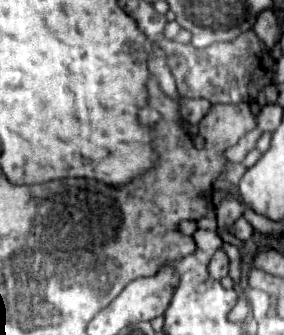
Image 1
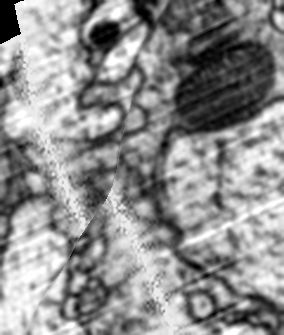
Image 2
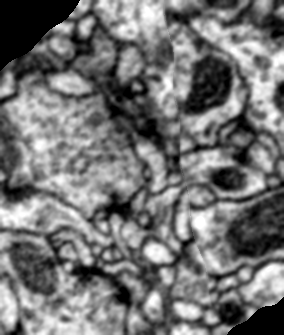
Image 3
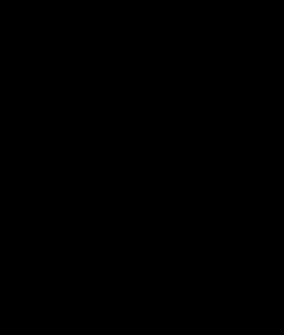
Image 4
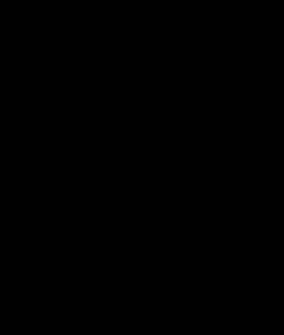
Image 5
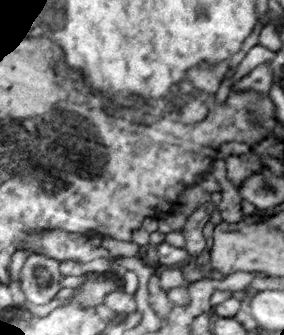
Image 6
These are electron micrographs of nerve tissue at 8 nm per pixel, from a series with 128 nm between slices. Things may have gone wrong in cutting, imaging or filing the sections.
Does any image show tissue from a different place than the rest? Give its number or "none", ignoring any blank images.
none

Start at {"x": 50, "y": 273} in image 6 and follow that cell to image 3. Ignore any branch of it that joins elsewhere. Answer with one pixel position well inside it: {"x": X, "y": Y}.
{"x": 5, "y": 302}

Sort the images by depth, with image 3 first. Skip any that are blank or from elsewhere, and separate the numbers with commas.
3, 6, 1, 2

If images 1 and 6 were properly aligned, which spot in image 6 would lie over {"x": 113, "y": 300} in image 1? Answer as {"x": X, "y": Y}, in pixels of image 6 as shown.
{"x": 42, "y": 224}

